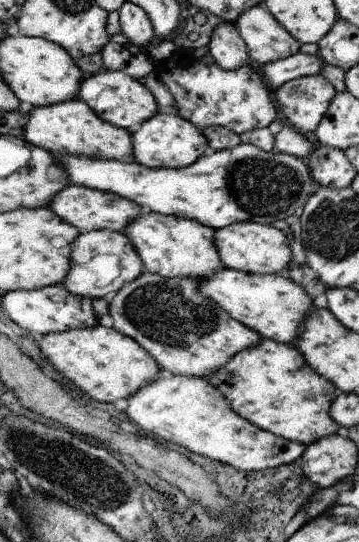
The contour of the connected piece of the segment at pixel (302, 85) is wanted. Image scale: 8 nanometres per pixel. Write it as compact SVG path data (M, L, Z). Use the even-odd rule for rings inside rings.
M319 73L282 84L275 92L275 100L281 116L289 118L288 125L305 136L319 126L336 93Z

